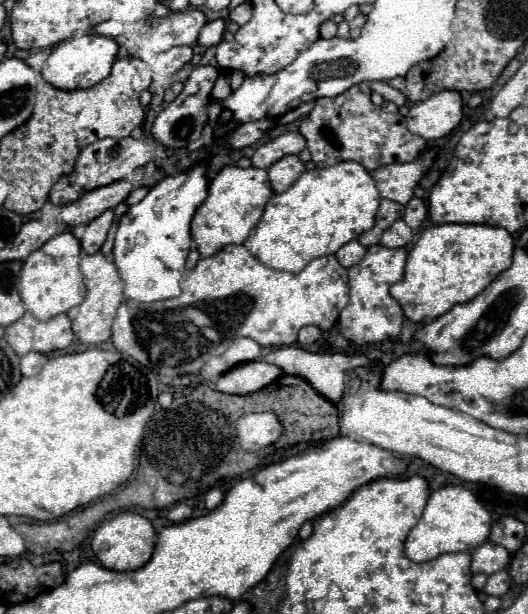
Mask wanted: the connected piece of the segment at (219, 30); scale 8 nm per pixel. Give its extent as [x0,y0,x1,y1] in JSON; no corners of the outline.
[198,19,226,47]

